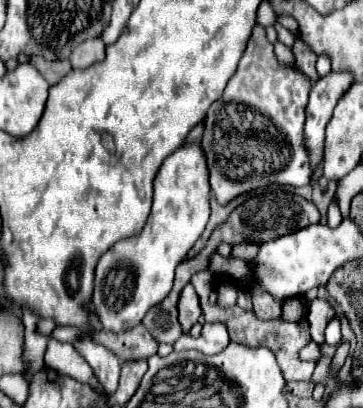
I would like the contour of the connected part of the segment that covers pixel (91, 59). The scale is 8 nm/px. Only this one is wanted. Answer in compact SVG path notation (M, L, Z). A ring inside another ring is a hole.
M89 39L81 45L77 45L69 57L69 61L75 69L85 69L101 59L105 59L105 43L101 39Z

